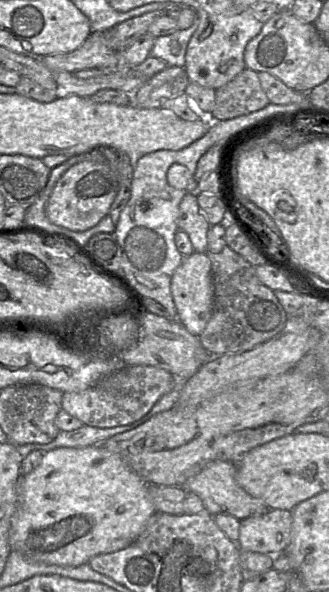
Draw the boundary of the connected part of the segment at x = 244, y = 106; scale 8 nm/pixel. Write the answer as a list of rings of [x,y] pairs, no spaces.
[[[245,68],[231,81],[216,89],[210,121],[227,120],[258,111],[270,101],[261,87],[258,72]]]

